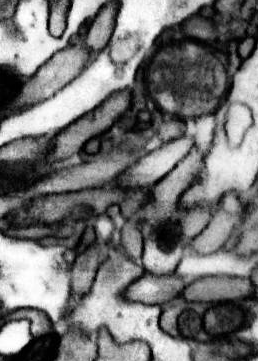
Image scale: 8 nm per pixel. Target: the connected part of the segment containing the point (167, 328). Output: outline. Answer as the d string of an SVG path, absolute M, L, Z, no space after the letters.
M171 304L171 306L165 306L163 308L163 314L161 314L161 328L163 332L171 334L171 336L179 336L179 328L177 328L177 318L181 314L181 306L179 304Z

